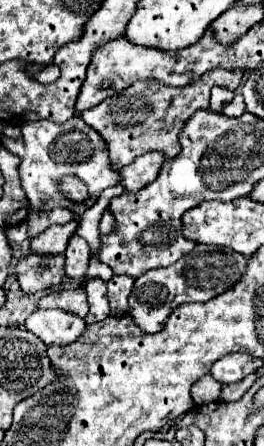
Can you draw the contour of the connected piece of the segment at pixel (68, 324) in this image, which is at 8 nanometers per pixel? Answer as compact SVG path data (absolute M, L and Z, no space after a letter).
M36 309L26 319L26 329L38 335L46 345L66 345L76 341L84 331L84 319L62 309Z

